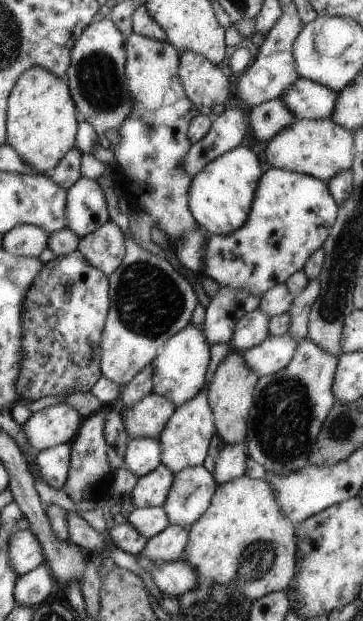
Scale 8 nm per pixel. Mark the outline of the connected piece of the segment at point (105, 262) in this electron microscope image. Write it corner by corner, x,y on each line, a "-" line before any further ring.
109,220
94,232
81,238
78,250
86,256
92,266
96,267
96,270
110,276
124,260
125,238
120,227

